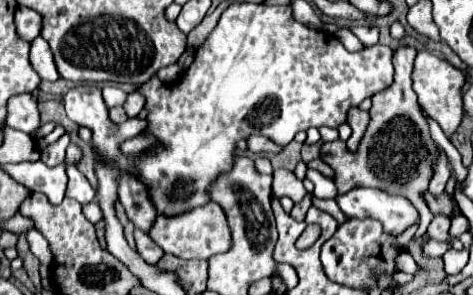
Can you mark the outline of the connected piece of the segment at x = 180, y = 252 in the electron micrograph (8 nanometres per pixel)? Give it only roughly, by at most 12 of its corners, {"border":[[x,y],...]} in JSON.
{"border":[[215,202],[157,216],[149,236],[179,258],[227,250],[225,214]]}

